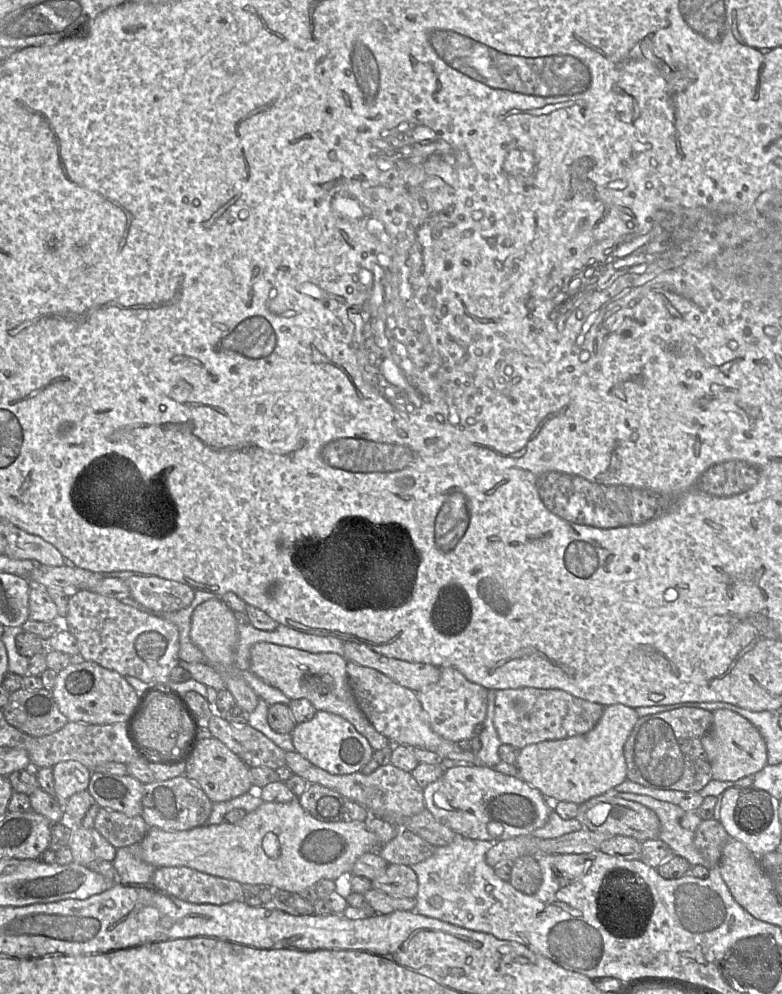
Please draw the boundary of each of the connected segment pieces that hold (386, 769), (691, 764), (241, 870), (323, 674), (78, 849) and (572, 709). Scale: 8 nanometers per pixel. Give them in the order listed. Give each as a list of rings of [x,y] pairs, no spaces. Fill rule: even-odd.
[[[285,752],[286,766],[305,779],[309,784],[320,784],[343,797],[365,807],[371,817],[380,818],[398,826],[405,818],[420,813],[425,809],[424,789],[419,786],[412,773],[391,764],[379,766],[373,773],[365,775],[355,772],[347,775],[333,775],[313,765],[298,752]]]
[[[695,707],[639,717],[624,744],[626,778],[652,789],[699,792],[712,780],[711,765],[702,746],[702,738],[712,725],[712,711]]]
[[[297,799],[287,803],[263,802],[257,809],[247,813],[242,820],[234,824],[229,824],[223,821],[221,824],[218,825],[205,824],[203,826],[185,831],[166,831],[160,828],[148,827],[148,831],[145,837],[139,844],[140,857],[155,868],[189,867],[210,875],[238,881],[241,885],[274,887],[275,889],[285,890],[293,893],[301,893],[301,891],[313,887],[318,881],[322,879],[343,880],[343,884],[346,884],[346,878],[349,876],[353,876],[351,872],[358,858],[364,853],[377,851],[377,849],[379,849],[378,839],[376,835],[367,829],[365,822],[353,820],[342,820],[339,822],[319,821],[316,818],[312,817],[308,812],[306,812],[301,807]]]
[[[258,642],[250,649],[250,671],[266,684],[279,689],[291,700],[307,699],[317,711],[341,716],[370,743],[374,751],[394,744],[379,733],[360,710],[349,685],[347,660],[336,653],[310,653],[269,642]]]
[[[74,827],[70,840],[73,860],[86,866],[95,860],[112,862],[117,848],[111,845],[94,827]]]
[[[518,688],[497,690],[494,727],[502,744],[523,749],[546,740],[566,739],[585,734],[600,720],[604,706],[573,696],[561,689]]]

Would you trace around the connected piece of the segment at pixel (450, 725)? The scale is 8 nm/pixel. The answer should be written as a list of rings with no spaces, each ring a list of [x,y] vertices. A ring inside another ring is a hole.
[[[439,669],[441,676],[436,684],[415,692],[428,716],[430,726],[436,734],[455,743],[463,739],[472,739],[475,727],[482,725],[486,717],[488,689],[468,681],[457,669]]]

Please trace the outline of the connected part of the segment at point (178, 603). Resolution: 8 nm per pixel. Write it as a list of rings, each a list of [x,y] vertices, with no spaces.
[[[135,575],[122,579],[129,587],[130,597],[151,611],[173,612],[188,607],[194,589],[184,583],[158,576]]]

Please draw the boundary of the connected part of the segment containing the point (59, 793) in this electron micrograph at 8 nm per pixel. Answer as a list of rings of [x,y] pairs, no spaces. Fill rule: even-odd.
[[[67,760],[57,763],[55,766],[53,766],[53,779],[54,779],[54,788],[56,793],[56,798],[60,803],[63,803],[63,808],[65,802],[75,793],[81,792],[83,790],[87,790],[87,787],[89,785],[90,777],[92,774],[92,771],[87,768],[85,765],[78,761],[74,760]]]

